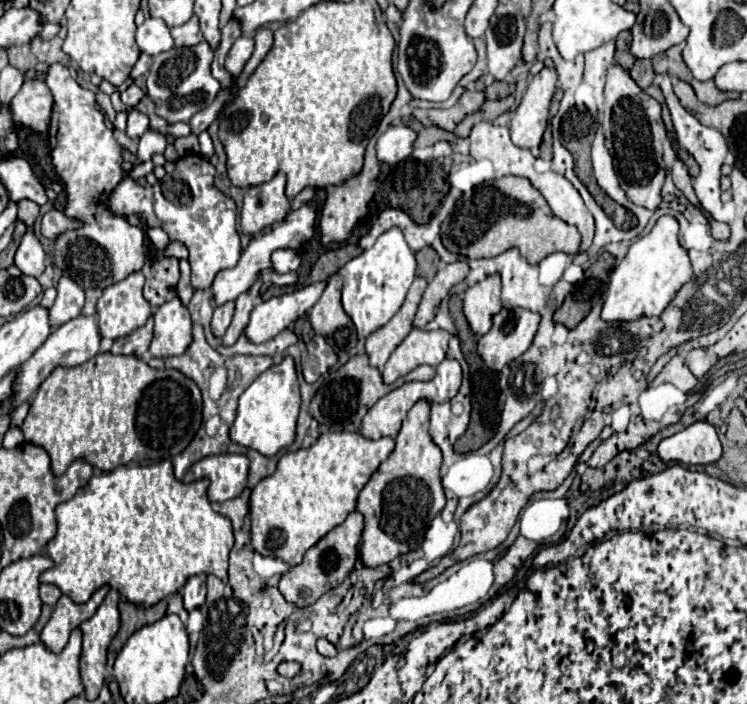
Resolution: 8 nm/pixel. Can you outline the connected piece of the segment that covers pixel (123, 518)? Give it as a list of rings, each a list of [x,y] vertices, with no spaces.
[[[168,460],[152,466],[120,466],[112,472],[92,476],[88,486],[82,488],[74,498],[58,504],[58,532],[46,546],[54,566],[44,570],[40,580],[58,586],[62,594],[70,596],[76,604],[88,602],[98,588],[108,584],[110,588],[116,588],[130,604],[144,608],[150,608],[156,602],[176,594],[190,576],[212,574],[226,582],[228,554],[234,546],[232,524],[226,516],[212,510],[206,496],[208,484],[210,482],[206,478],[190,484],[176,480]]]

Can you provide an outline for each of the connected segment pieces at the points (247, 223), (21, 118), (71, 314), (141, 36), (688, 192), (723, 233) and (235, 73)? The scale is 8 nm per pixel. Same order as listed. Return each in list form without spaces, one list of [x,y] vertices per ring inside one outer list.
[[[278,172],[270,182],[252,186],[244,194],[242,206],[242,232],[256,234],[264,228],[282,222],[290,210],[290,200],[284,196],[286,176]]]
[[[24,80],[20,92],[8,102],[8,112],[14,124],[46,132],[50,126],[52,104],[54,104],[52,92],[44,82]]]
[[[62,276],[58,282],[58,296],[54,306],[50,308],[50,322],[52,330],[60,328],[68,320],[74,320],[80,316],[82,306],[84,306],[84,288],[76,284],[70,276]]]
[[[146,18],[142,26],[138,26],[136,32],[136,44],[142,52],[156,56],[160,52],[166,52],[174,46],[174,40],[170,36],[170,28],[160,18]]]
[[[674,160],[672,166],[670,166],[670,174],[672,174],[672,180],[676,184],[676,188],[694,204],[694,206],[700,206],[698,200],[696,200],[696,194],[694,194],[694,188],[690,184],[690,176],[688,176],[688,168],[682,160]]]
[[[712,220],[712,236],[714,236],[716,240],[724,240],[724,242],[726,242],[726,240],[730,238],[730,228],[728,228],[728,224]]]
[[[240,36],[234,46],[230,48],[228,56],[226,56],[226,70],[232,74],[232,78],[238,78],[240,72],[244,70],[246,62],[250,60],[254,52],[254,38],[252,36]]]

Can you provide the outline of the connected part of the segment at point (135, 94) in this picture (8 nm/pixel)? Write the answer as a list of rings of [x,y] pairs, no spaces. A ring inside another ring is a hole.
[[[134,82],[120,94],[120,98],[122,98],[122,102],[124,102],[126,106],[136,106],[142,96],[144,96],[144,92],[142,92]]]

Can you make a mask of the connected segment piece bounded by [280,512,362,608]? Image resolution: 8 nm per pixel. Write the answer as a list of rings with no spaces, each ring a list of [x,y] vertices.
[[[352,512],[352,514],[348,514],[348,518],[340,526],[330,530],[316,546],[312,546],[304,554],[302,564],[294,566],[280,580],[280,592],[286,598],[286,602],[290,602],[298,608],[306,608],[306,606],[312,606],[328,590],[342,584],[342,580],[350,574],[350,570],[354,568],[354,562],[358,558],[360,534],[362,534],[362,514]]]

